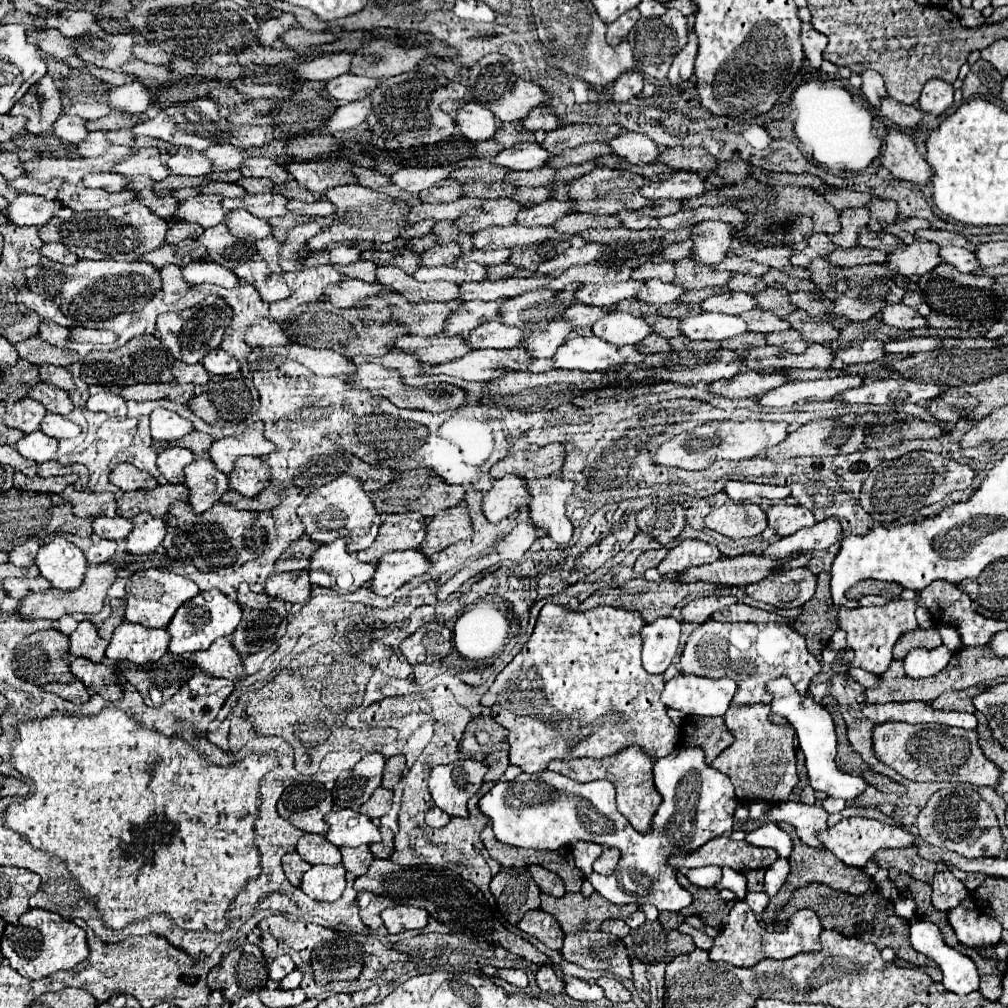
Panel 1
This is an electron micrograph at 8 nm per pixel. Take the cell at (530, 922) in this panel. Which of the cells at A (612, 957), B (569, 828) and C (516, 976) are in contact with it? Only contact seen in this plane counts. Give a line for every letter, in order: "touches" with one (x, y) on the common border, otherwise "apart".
A: touches (563, 941)
B: apart
C: apart

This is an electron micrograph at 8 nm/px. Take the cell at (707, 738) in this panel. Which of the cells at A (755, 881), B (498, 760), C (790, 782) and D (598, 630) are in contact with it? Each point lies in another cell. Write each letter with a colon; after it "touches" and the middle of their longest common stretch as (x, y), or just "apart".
A: apart
B: apart
C: touches (729, 745)
D: touches (679, 734)

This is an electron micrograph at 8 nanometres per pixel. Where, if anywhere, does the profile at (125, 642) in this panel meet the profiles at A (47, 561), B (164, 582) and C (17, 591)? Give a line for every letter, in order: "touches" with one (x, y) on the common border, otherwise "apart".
A: apart
B: touches (143, 625)
C: apart

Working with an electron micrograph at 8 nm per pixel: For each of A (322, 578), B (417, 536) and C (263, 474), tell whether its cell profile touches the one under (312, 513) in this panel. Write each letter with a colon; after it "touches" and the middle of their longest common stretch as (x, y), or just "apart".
A: touches (346, 543)
B: touches (374, 538)
C: apart

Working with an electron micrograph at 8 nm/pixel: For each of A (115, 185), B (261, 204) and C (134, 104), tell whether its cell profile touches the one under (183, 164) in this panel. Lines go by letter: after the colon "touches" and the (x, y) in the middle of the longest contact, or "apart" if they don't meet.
A: apart
B: apart
C: apart

